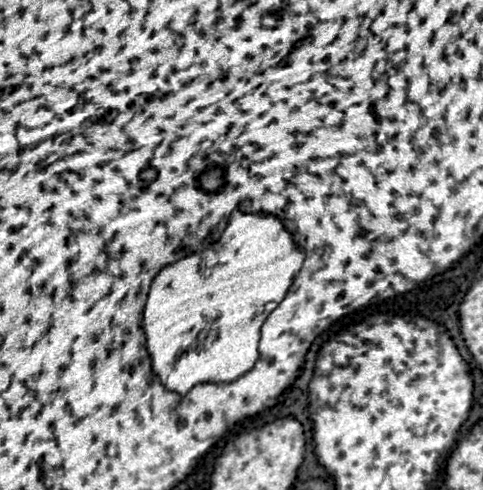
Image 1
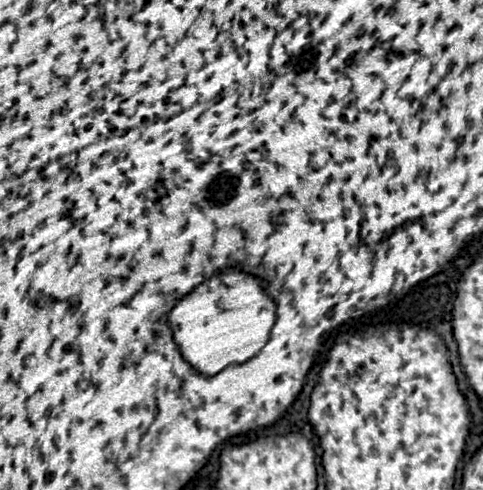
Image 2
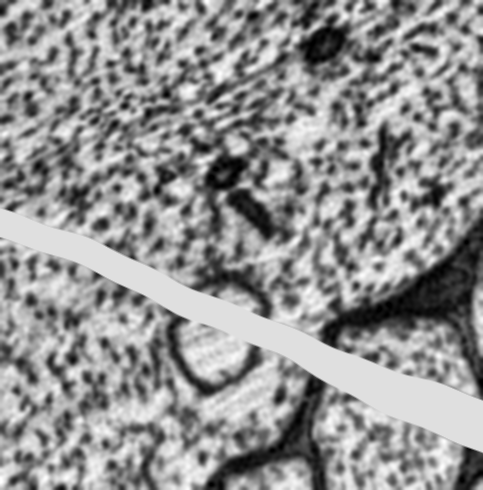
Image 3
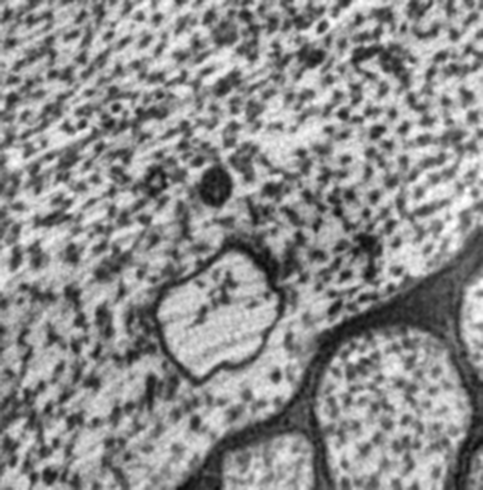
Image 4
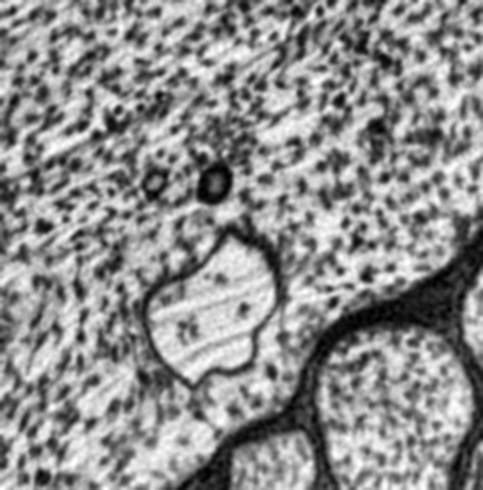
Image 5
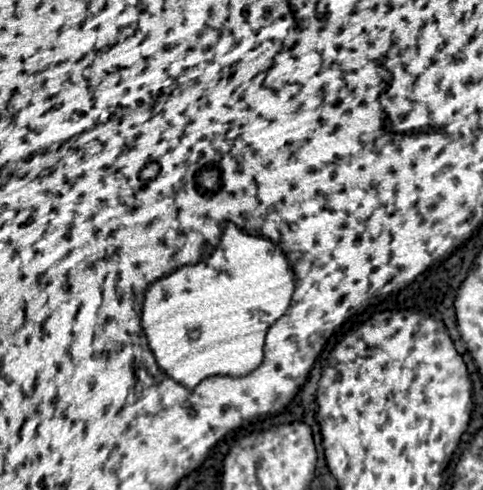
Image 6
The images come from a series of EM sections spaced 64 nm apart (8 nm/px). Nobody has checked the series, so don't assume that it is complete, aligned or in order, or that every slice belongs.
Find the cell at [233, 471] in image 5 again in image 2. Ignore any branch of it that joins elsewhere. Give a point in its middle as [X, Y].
[272, 479]

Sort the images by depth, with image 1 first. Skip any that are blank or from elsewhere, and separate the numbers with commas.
1, 6, 5, 4, 2, 3

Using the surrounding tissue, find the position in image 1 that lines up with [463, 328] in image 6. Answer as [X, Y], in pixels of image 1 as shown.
[467, 336]

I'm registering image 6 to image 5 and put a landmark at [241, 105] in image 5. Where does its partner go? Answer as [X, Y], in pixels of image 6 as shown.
[239, 108]

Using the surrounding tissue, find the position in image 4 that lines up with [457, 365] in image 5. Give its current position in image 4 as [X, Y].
[453, 365]

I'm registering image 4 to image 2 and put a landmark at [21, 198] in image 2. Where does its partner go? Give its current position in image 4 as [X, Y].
[14, 200]

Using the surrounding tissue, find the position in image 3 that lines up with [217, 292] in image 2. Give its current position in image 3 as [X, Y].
[212, 281]

